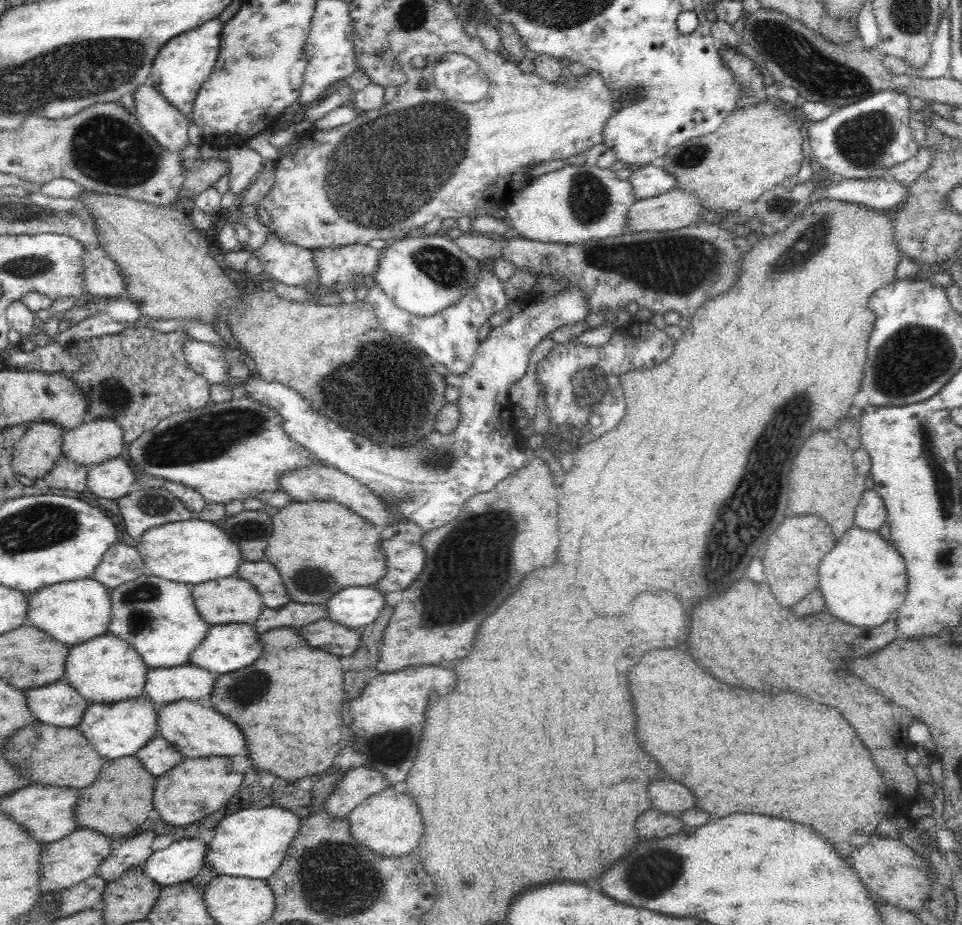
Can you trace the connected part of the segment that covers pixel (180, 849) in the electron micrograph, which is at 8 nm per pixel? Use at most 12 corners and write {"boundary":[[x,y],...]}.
{"boundary":[[181,839],[154,851],[141,871],[162,887],[204,868],[207,844]]}

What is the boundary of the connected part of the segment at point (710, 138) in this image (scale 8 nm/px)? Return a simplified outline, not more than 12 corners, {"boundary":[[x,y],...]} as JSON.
{"boundary":[[764,100],[659,164],[709,212],[798,175],[805,128]]}

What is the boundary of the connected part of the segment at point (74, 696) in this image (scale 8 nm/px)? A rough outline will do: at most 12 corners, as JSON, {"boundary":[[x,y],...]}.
{"boundary":[[64,680],[26,692],[38,722],[77,727],[90,702]]}

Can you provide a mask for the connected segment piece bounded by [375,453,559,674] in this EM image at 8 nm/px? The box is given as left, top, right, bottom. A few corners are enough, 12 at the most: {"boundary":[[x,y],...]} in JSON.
{"boundary":[[543,457],[424,534],[378,674],[444,666],[556,560]]}

